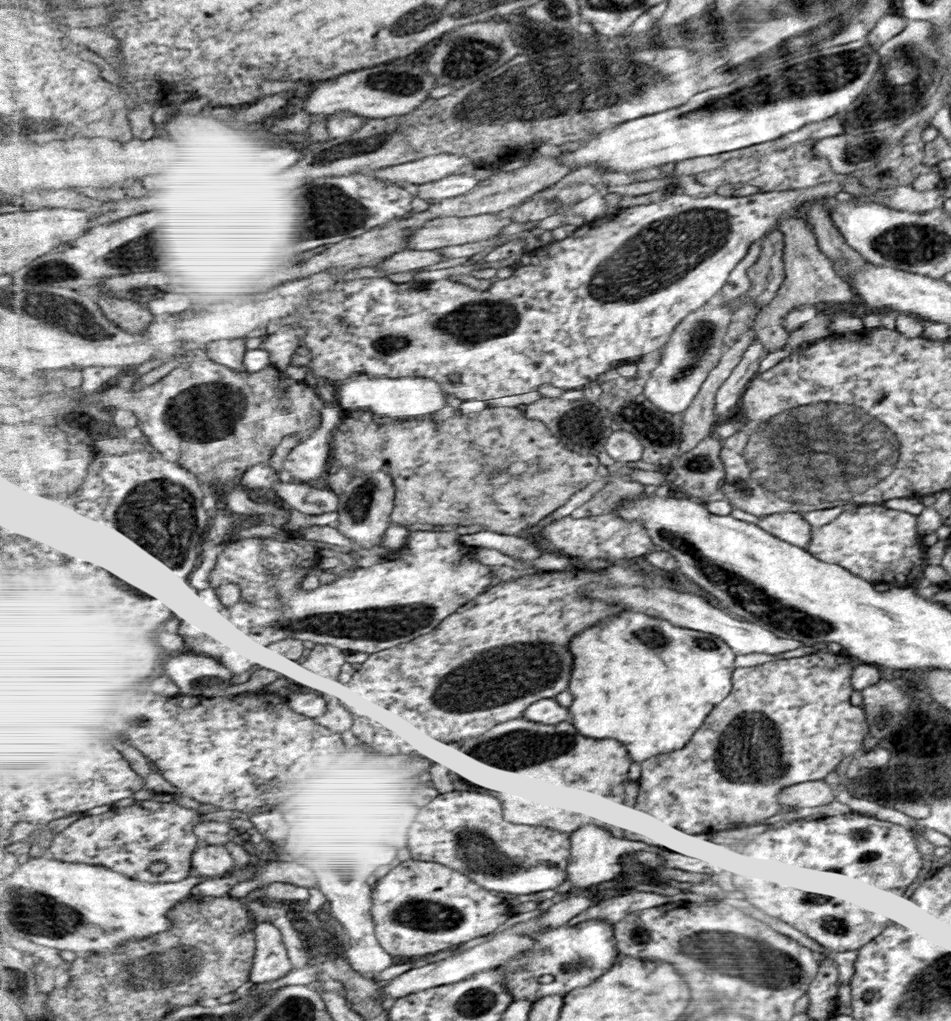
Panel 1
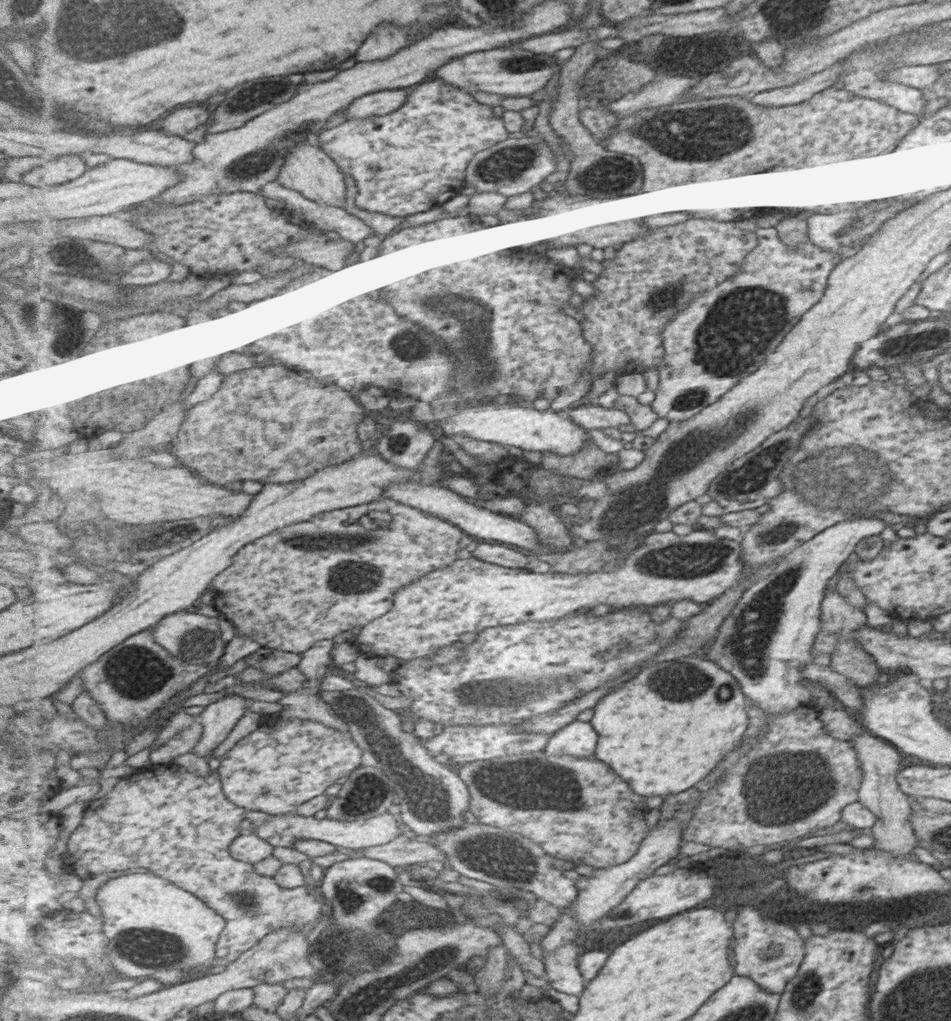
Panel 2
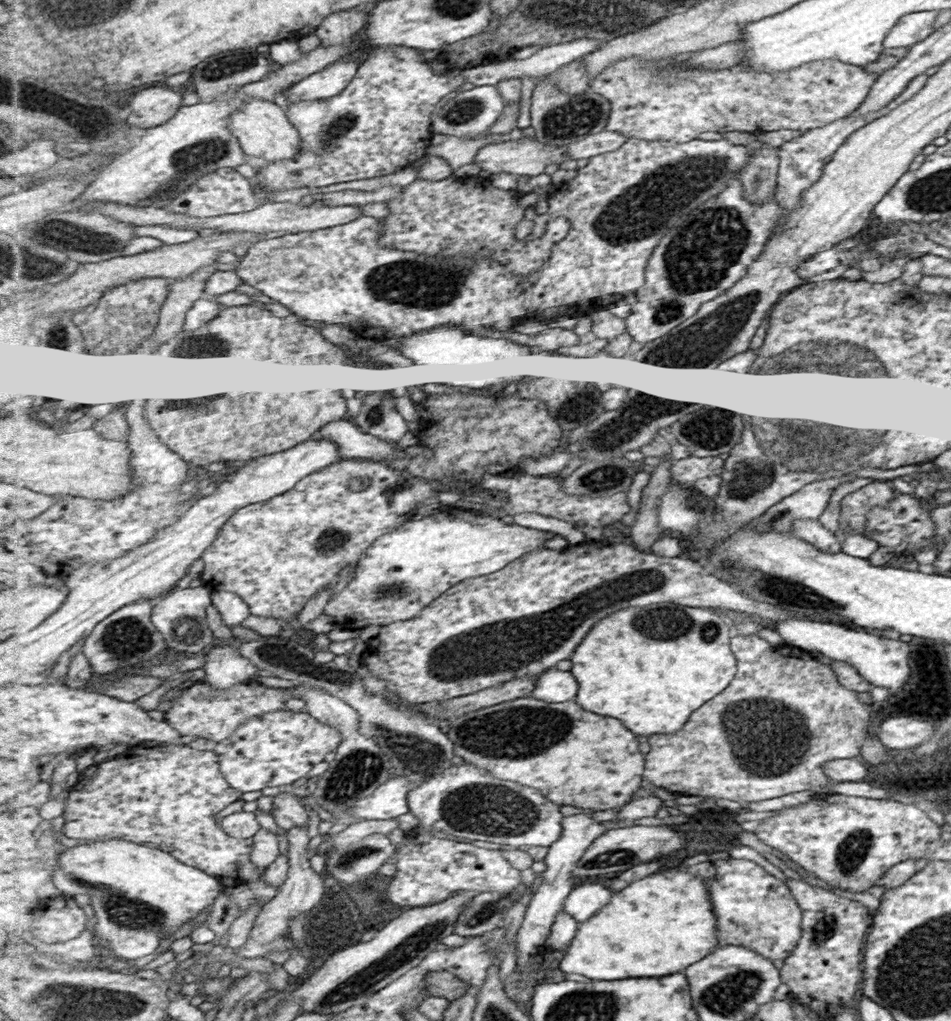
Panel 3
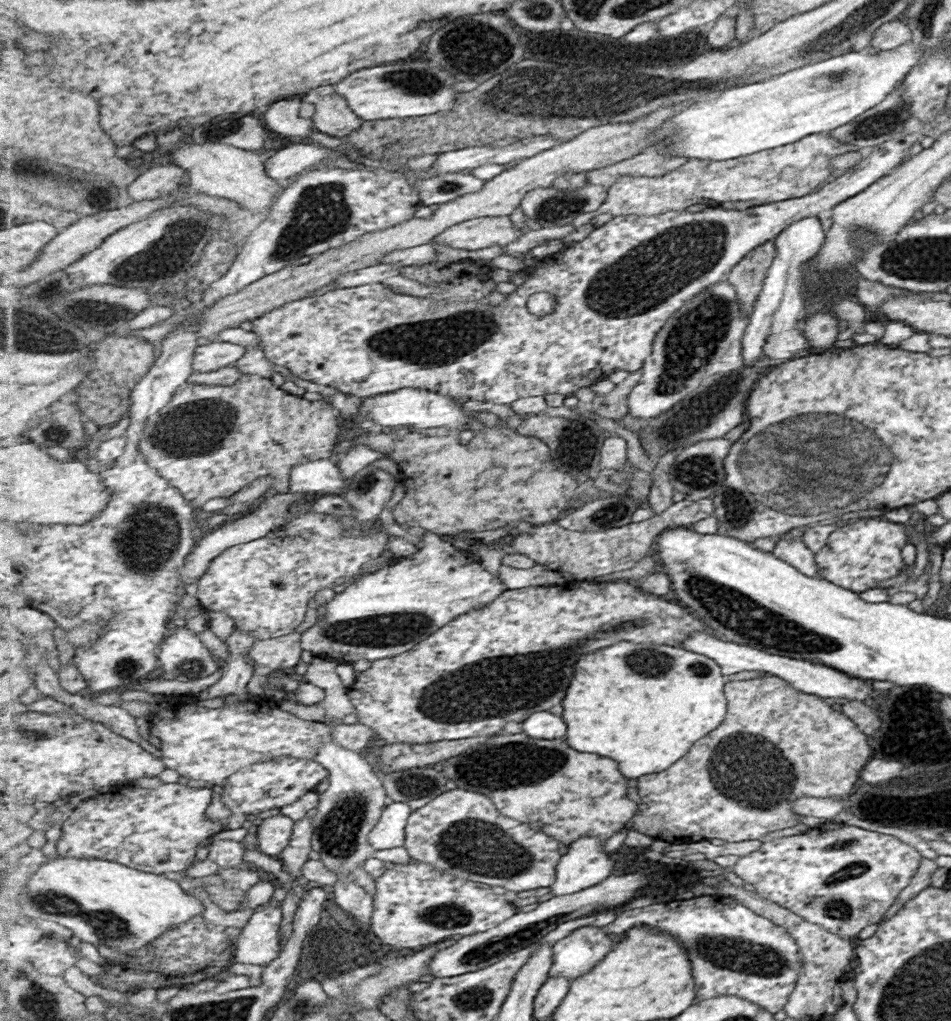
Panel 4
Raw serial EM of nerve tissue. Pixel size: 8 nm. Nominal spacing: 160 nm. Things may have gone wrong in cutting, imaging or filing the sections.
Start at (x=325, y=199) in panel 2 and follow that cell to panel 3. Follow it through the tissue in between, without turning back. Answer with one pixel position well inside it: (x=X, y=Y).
(x=264, y=129)

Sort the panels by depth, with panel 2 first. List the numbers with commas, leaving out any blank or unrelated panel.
2, 3, 4, 1

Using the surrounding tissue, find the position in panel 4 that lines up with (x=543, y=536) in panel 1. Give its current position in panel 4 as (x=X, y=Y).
(x=537, y=550)

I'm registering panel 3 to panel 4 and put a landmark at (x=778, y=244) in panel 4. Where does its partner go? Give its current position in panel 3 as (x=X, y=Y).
(x=785, y=174)

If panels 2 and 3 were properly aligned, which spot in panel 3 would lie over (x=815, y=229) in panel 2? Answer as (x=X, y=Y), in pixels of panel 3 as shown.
(x=778, y=145)

